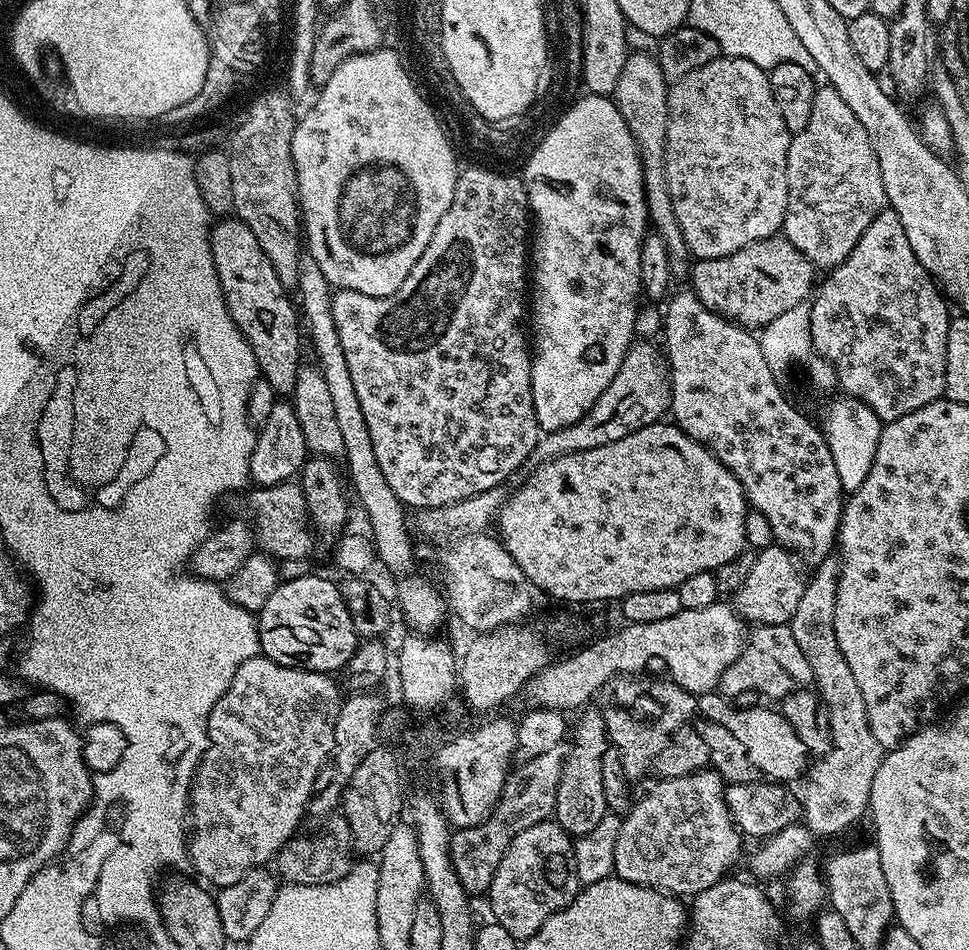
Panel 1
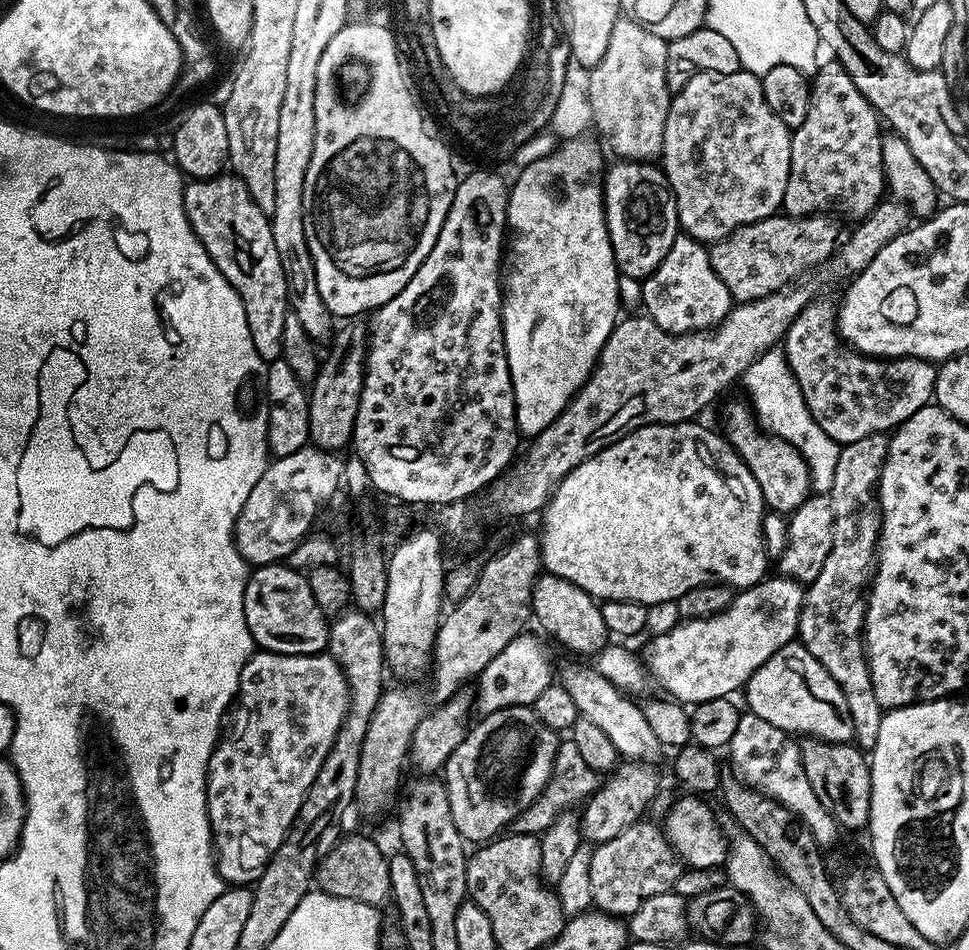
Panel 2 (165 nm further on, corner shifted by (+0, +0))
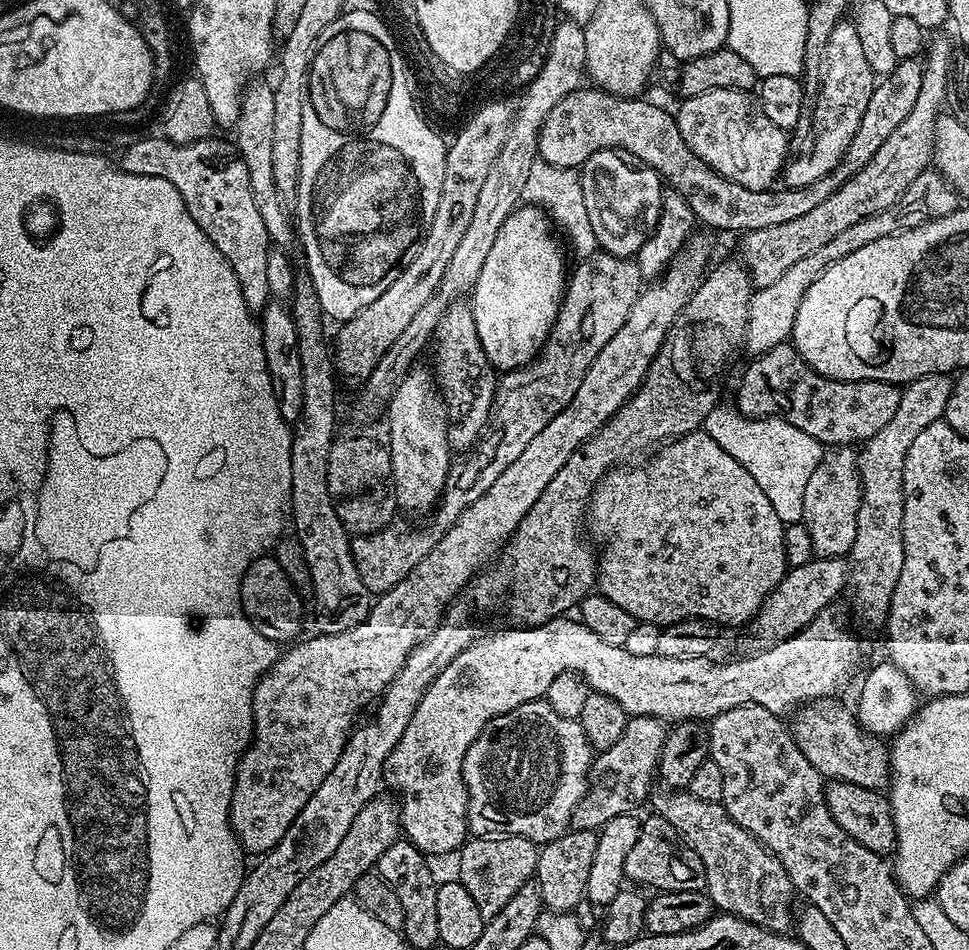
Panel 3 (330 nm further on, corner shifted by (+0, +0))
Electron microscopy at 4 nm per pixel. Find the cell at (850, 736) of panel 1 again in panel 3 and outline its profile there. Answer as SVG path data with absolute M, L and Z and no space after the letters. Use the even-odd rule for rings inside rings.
M947 372L942 374L926 374L922 378L912 381L900 393L900 401L898 402L898 411L895 412L894 418L890 418L890 422L886 422L886 426L882 426L882 430L878 430L878 434L874 434L870 439L863 441L862 447L858 452L860 462L860 505L858 506L858 534L854 534L854 546L850 555L847 557L848 565L848 582L847 587L852 588L852 604L869 620L872 624L883 625L888 618L888 607L890 606L890 598L894 594L894 586L898 586L898 578L902 574L902 562L904 561L904 543L902 542L902 514L904 513L904 487L902 486L902 470L906 462L906 453L910 451L910 446L914 442L914 438L918 438L918 434L922 434L922 430L926 430L926 426L930 426L930 422L941 419L946 410L946 402L950 402L950 394L952 393L953 377Z

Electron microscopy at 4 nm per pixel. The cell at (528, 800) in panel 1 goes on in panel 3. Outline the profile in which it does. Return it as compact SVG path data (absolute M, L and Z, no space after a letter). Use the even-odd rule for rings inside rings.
M653 716L631 717L622 738L618 738L614 746L603 749L593 759L588 793L582 802L578 802L578 806L574 806L571 827L578 832L590 832L599 830L606 822L610 822L610 818L635 813L635 808L644 799L645 803L653 791L656 763L662 754L662 742L667 737L665 721Z

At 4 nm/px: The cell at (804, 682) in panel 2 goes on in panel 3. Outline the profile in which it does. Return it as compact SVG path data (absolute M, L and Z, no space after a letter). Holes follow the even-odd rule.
M836 698L813 700L811 704L797 708L790 720L790 731L796 745L802 754L806 754L810 766L828 780L845 780L867 788L887 789L892 778L889 745L864 731L855 711L840 702Z

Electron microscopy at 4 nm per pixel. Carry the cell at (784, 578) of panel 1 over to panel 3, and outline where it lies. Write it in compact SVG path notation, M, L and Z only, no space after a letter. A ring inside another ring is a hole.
M832 446L818 462L810 482L806 482L806 498L802 498L803 523L810 530L810 542L814 542L816 556L820 558L844 558L854 546L854 534L858 534L858 506L860 505L860 462L858 452L852 446Z

